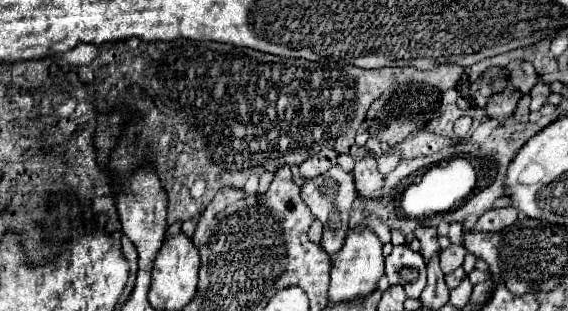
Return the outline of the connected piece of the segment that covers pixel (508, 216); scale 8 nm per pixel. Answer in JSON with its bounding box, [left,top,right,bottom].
[473,207,517,231]

